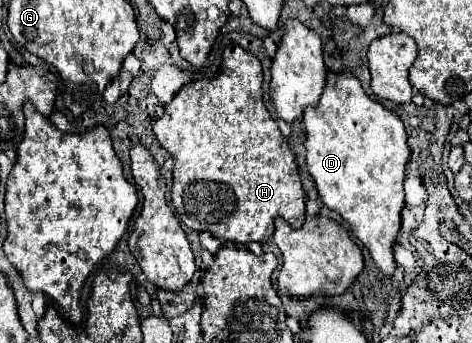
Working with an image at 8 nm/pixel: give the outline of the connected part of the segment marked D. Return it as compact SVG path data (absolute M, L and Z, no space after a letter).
M339 74L335 86L329 84L325 86L319 106L307 108L307 112L303 114L303 124L307 134L307 142L305 142L307 170L317 184L317 192L323 204L329 210L341 214L341 218L349 224L353 236L367 248L371 260L377 264L383 278L391 278L393 270L397 268L393 260L393 246L401 230L401 210L405 206L403 180L405 180L405 166L411 156L403 122L399 120L399 116L389 112L383 104L369 98L355 76Z

